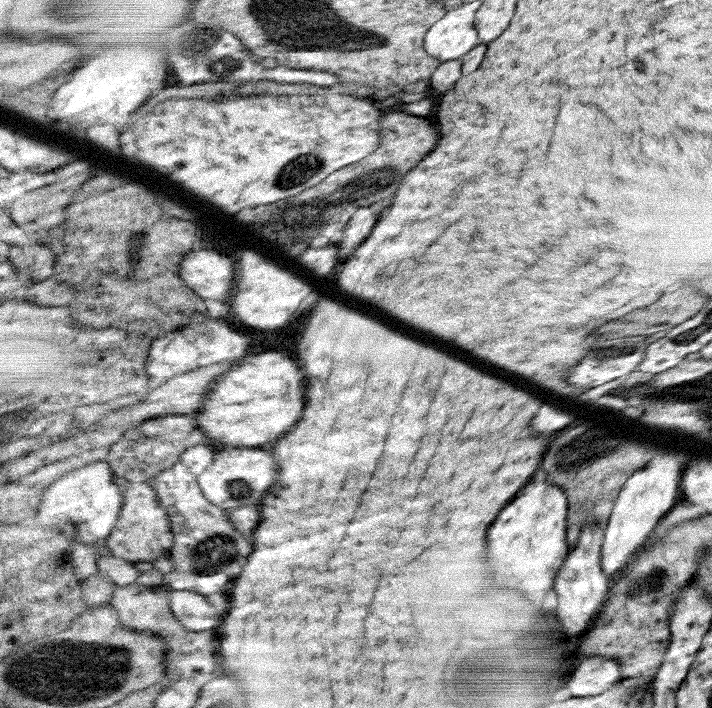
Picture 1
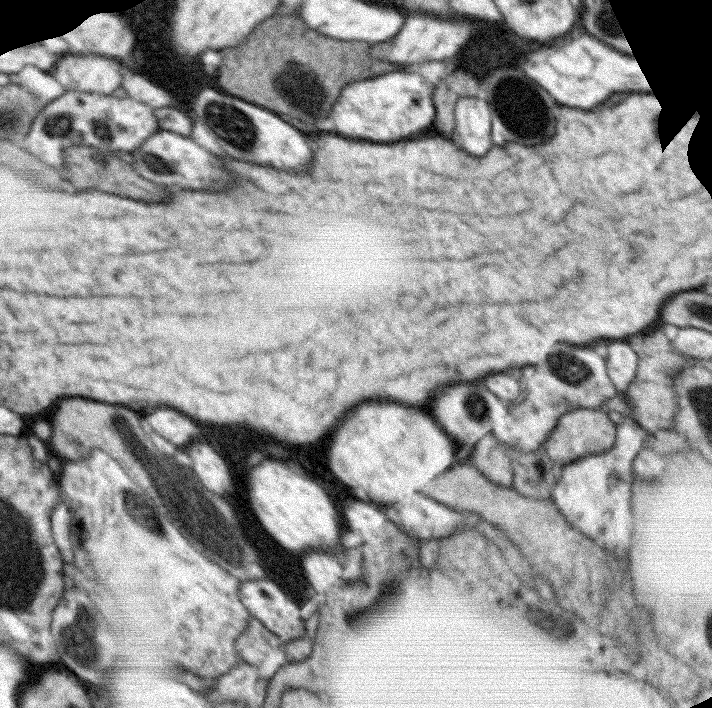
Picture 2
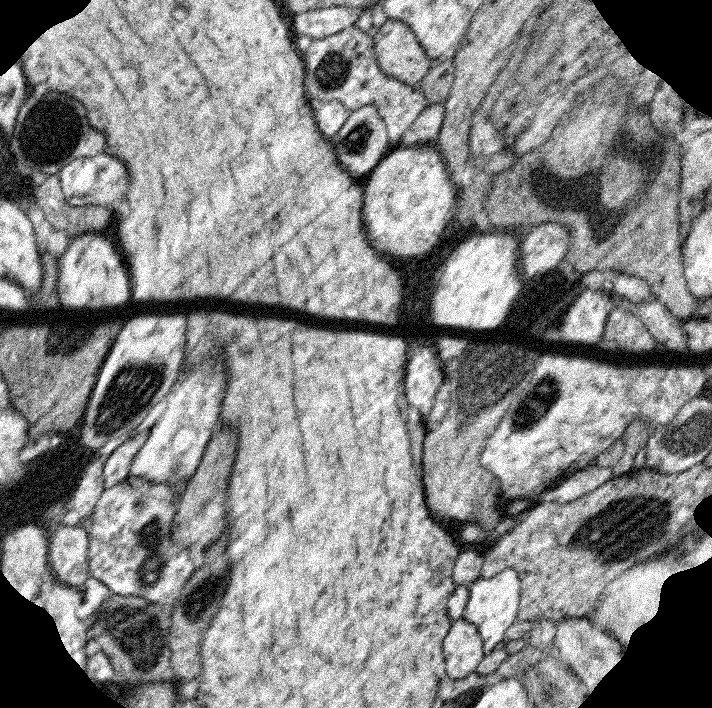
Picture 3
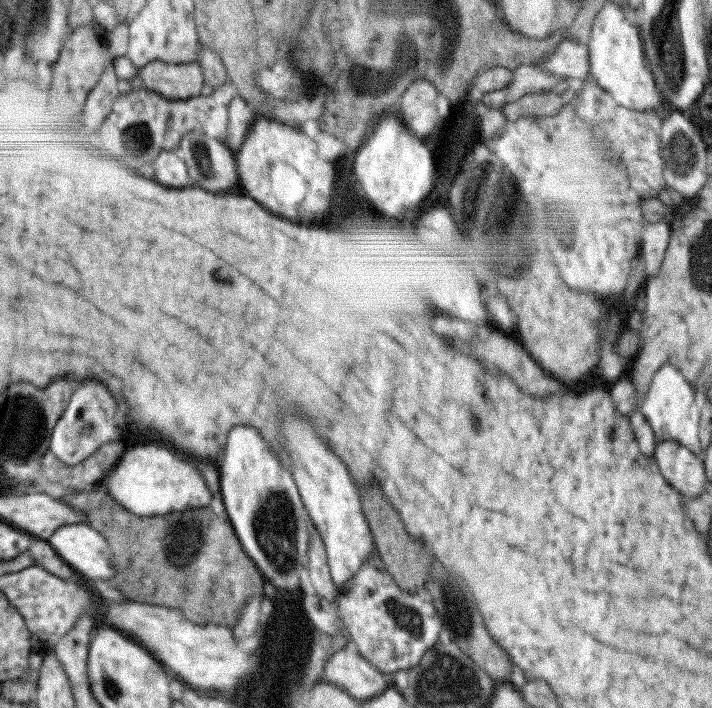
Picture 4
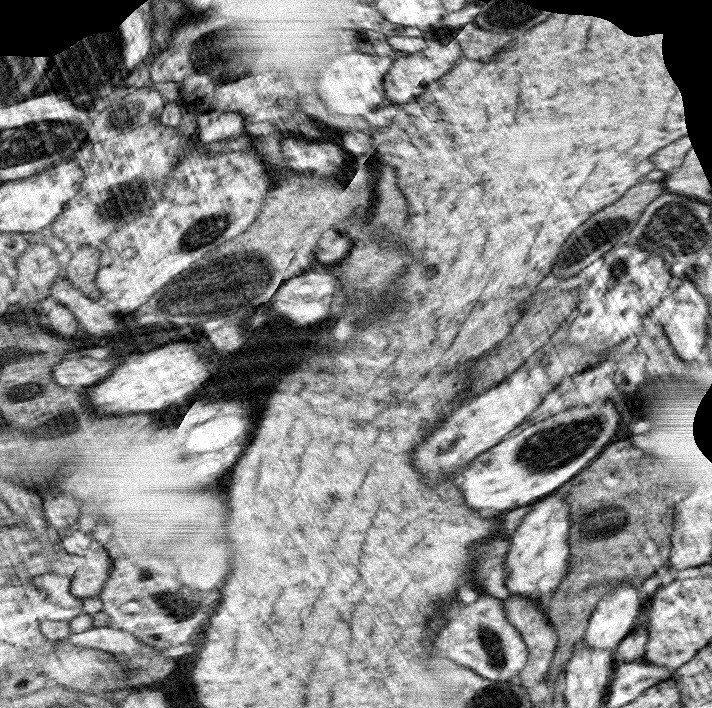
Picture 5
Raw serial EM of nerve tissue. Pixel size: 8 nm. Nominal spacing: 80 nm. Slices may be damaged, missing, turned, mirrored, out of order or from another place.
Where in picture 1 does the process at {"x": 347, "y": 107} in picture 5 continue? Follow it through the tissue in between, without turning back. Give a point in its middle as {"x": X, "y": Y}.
{"x": 458, "y": 34}

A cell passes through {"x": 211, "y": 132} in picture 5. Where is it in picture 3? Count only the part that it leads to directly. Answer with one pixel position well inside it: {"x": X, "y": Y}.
{"x": 584, "y": 480}

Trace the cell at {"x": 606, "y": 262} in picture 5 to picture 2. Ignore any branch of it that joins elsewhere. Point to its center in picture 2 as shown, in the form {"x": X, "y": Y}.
{"x": 92, "y": 119}

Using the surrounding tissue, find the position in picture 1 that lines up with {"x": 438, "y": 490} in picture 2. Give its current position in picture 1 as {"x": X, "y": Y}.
{"x": 182, "y": 383}

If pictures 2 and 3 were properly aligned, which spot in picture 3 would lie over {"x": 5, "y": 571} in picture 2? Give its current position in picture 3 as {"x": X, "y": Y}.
{"x": 635, "y": 532}

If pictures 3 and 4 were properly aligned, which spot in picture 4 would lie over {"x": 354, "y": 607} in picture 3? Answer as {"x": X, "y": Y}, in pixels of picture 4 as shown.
{"x": 575, "y": 525}

